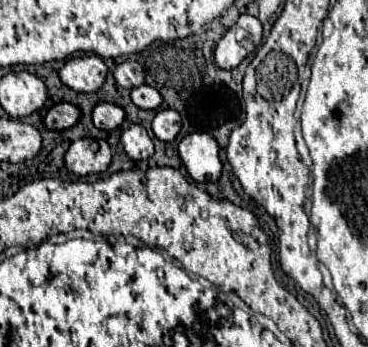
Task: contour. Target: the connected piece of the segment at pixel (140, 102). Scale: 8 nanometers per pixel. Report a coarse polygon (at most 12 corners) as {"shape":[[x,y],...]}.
{"shape":[[143,84],[131,90],[131,102],[141,110],[155,110],[161,94]]}

